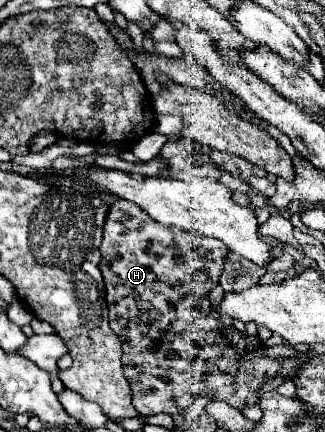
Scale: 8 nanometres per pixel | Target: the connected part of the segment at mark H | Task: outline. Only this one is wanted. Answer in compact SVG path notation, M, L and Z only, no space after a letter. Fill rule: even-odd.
M118 199L110 207L100 245L100 271L106 285L110 329L122 339L122 369L132 389L132 403L140 415L184 413L202 393L208 393L214 401L224 401L234 409L244 409L260 403L258 389L278 373L280 357L262 353L260 341L250 335L242 337L240 331L226 329L218 319L202 317L198 311L198 301L218 285L224 253L228 253L228 249L222 241L160 225L132 201Z

